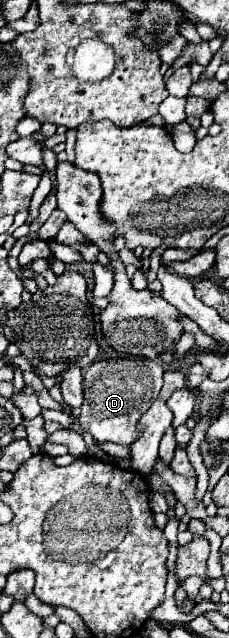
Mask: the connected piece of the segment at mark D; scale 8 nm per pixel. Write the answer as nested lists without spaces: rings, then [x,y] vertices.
[[[107,358],[93,362],[83,378],[85,402],[81,406],[79,424],[97,442],[113,442],[131,446],[139,436],[137,420],[157,400],[163,386],[163,364],[147,358]]]

